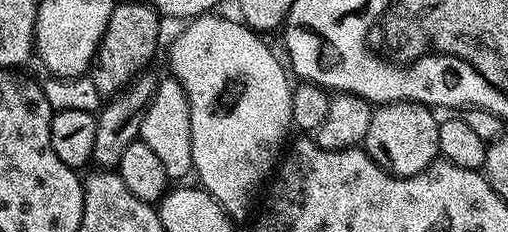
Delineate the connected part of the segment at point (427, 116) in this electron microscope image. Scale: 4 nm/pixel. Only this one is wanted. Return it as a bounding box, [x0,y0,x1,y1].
[362,103,440,177]

